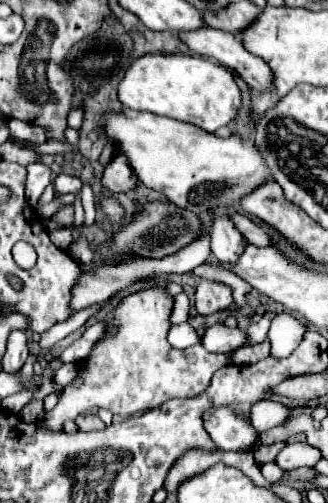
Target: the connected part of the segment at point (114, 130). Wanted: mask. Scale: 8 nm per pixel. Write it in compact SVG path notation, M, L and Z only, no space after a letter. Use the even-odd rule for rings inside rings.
M105 111L97 119L115 151L127 157L139 183L163 193L181 209L203 213L213 205L235 205L255 187L271 179L259 151L253 145L243 145L239 137L221 139L191 123L145 111ZM201 187L205 187L205 199L199 201Z

